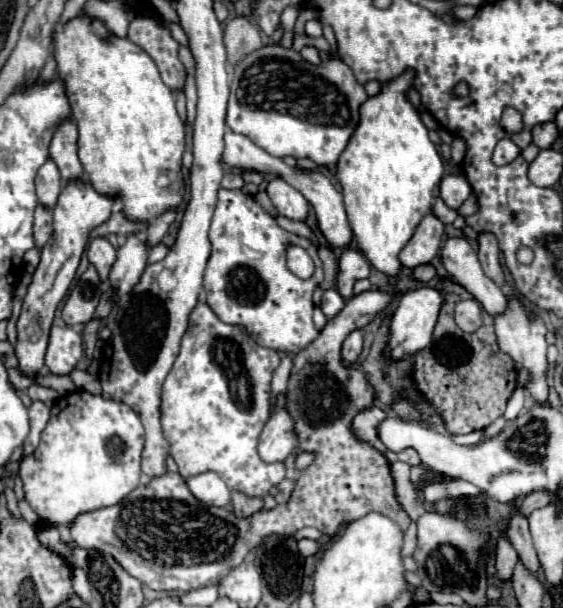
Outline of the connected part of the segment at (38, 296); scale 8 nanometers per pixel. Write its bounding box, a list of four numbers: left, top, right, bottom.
[16,180,112,376]

